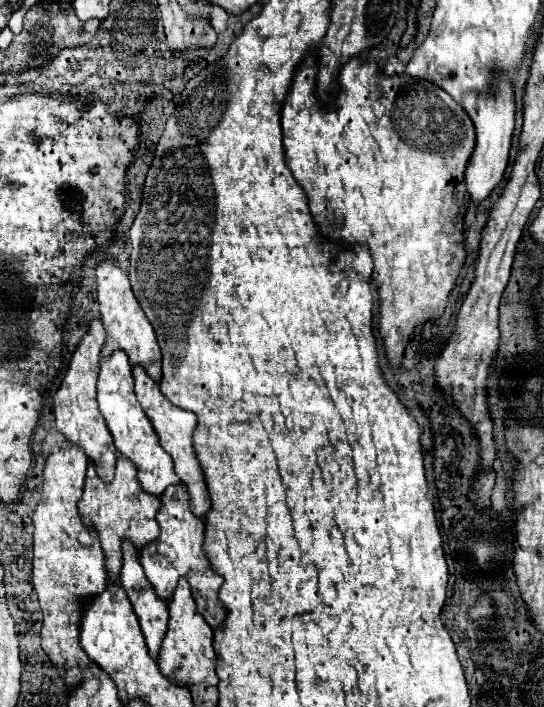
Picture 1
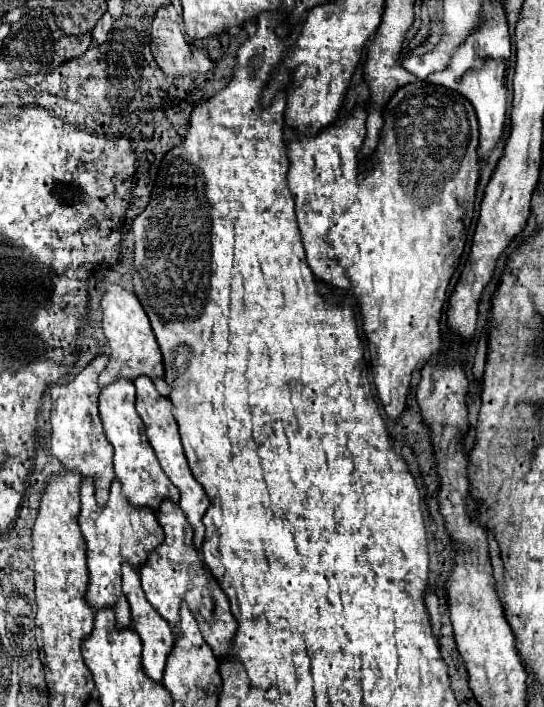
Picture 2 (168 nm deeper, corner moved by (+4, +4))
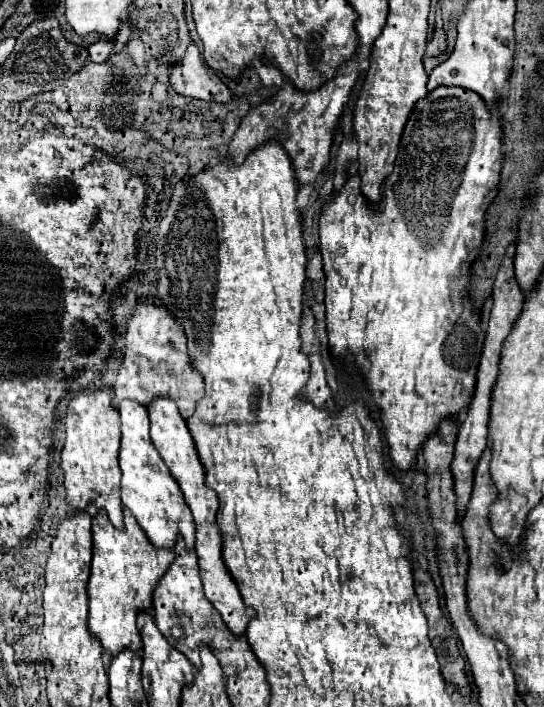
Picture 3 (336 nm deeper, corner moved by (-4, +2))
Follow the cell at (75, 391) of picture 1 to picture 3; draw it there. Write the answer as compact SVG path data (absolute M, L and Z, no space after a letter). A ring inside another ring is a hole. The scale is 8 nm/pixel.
M101 388L97 392L79 394L69 402L67 418L67 436L61 452L61 468L65 472L65 502L75 512L87 512L97 516L101 510L107 512L113 526L123 528L123 504L119 498L121 488L121 470L117 462L119 454L119 412L113 406L113 390Z

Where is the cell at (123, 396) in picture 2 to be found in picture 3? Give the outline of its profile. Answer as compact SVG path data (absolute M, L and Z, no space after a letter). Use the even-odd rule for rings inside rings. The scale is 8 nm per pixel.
M125 400L119 404L121 414L121 450L119 450L119 468L123 472L121 480L121 502L139 526L143 528L145 536L155 548L173 548L179 536L185 540L185 546L189 550L195 548L195 522L191 516L189 506L181 498L181 488L177 486L175 478L169 474L169 468L165 462L161 462L161 456L157 454L151 438L149 438L149 418L147 410L133 402Z

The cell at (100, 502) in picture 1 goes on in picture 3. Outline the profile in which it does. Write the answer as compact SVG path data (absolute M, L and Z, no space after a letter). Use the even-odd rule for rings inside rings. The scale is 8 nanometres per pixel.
M125 508L125 530L117 530L107 514L93 518L93 564L89 578L89 618L87 628L99 638L103 650L113 658L129 648L141 652L141 634L137 630L137 614L149 612L153 606L153 590L173 562L175 552L157 550L143 534L133 514Z

